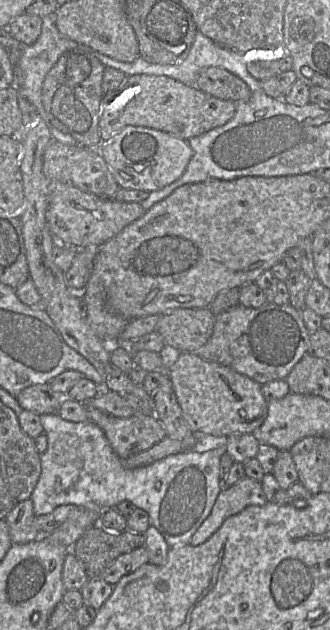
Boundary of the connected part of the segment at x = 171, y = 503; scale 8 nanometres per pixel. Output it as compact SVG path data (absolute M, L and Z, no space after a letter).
M57 413L40 415L43 434L47 437L47 449L40 455L41 474L31 494L36 516L49 514L61 505L95 507L101 511L114 509L122 501L130 501L136 508L144 510L153 525L165 538L169 547L189 544L193 534L211 513L213 505L223 489L220 479L220 458L226 453L225 439L215 449L197 447L170 455L150 465L127 468L113 451L103 430L94 422L69 422Z

